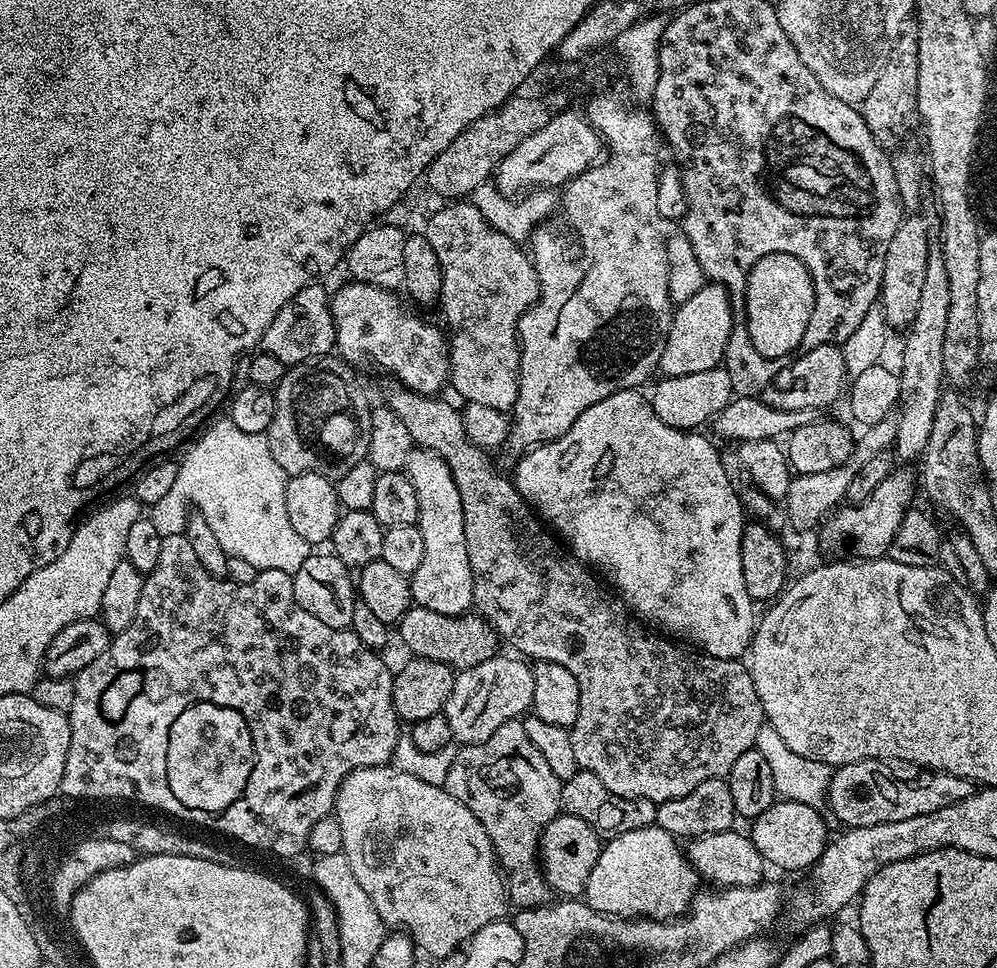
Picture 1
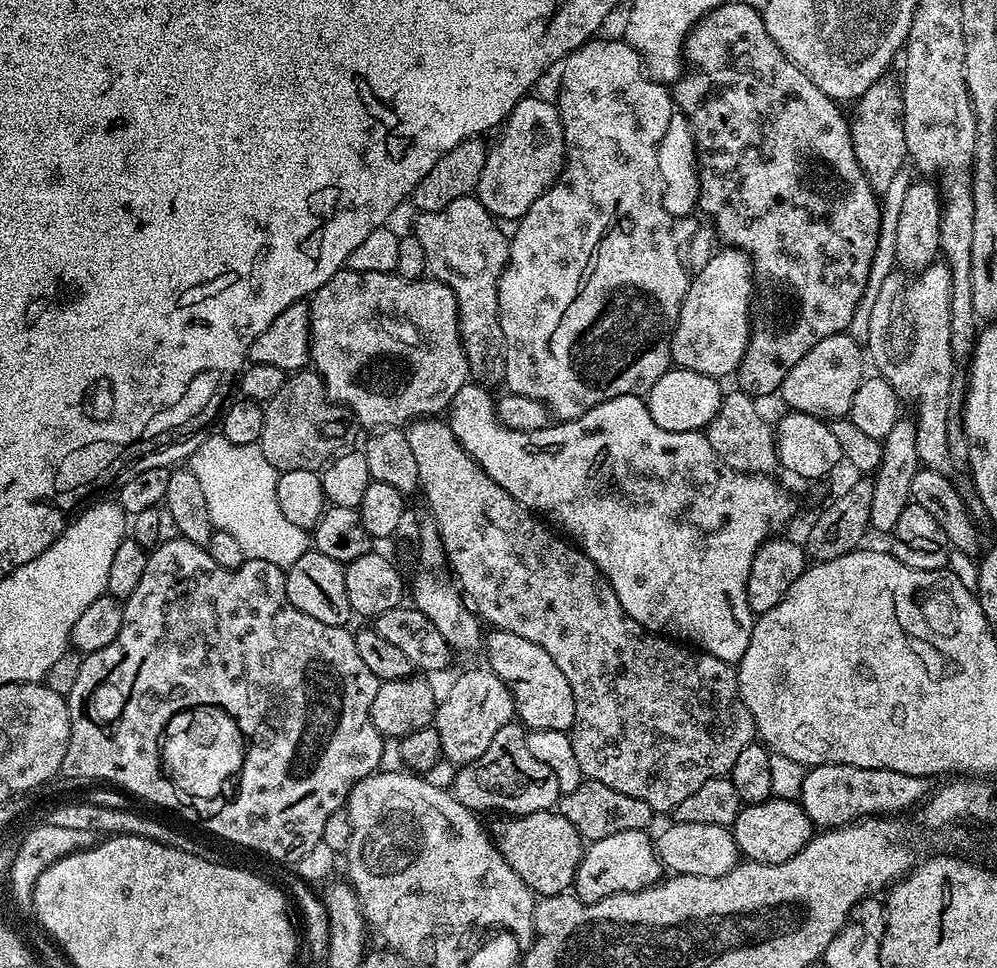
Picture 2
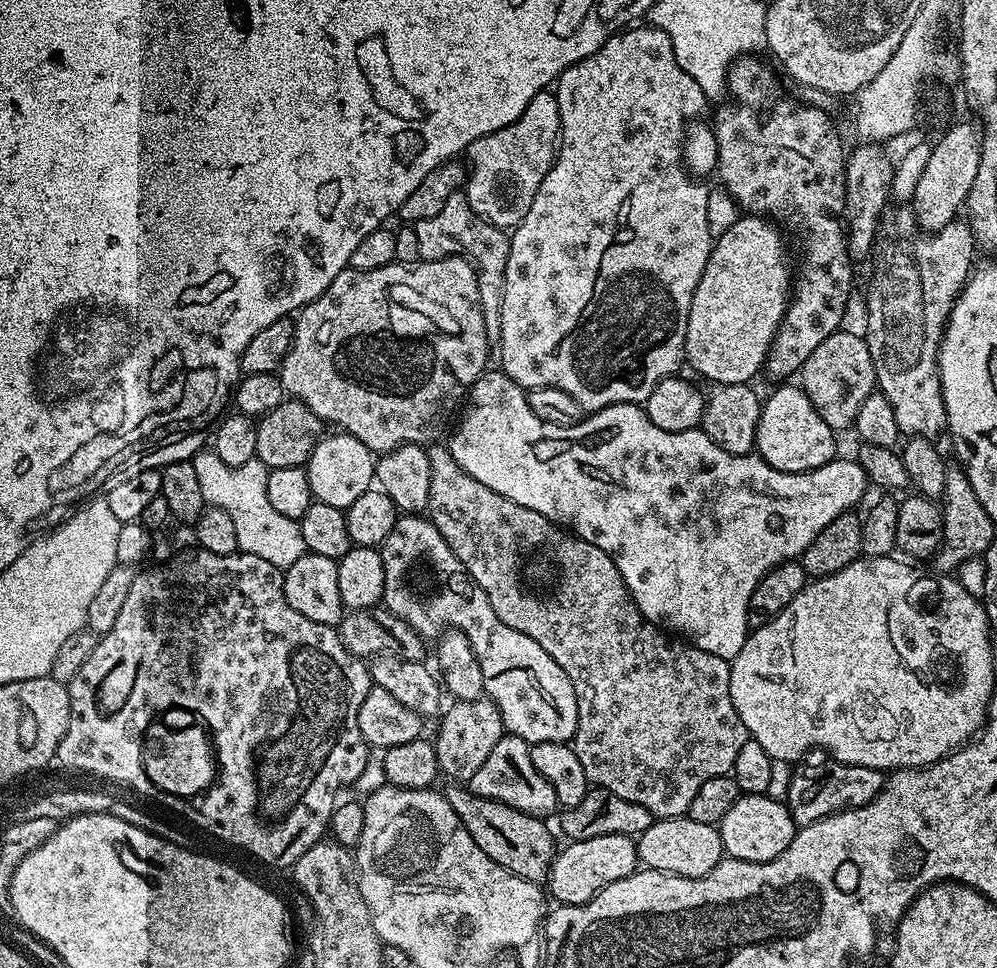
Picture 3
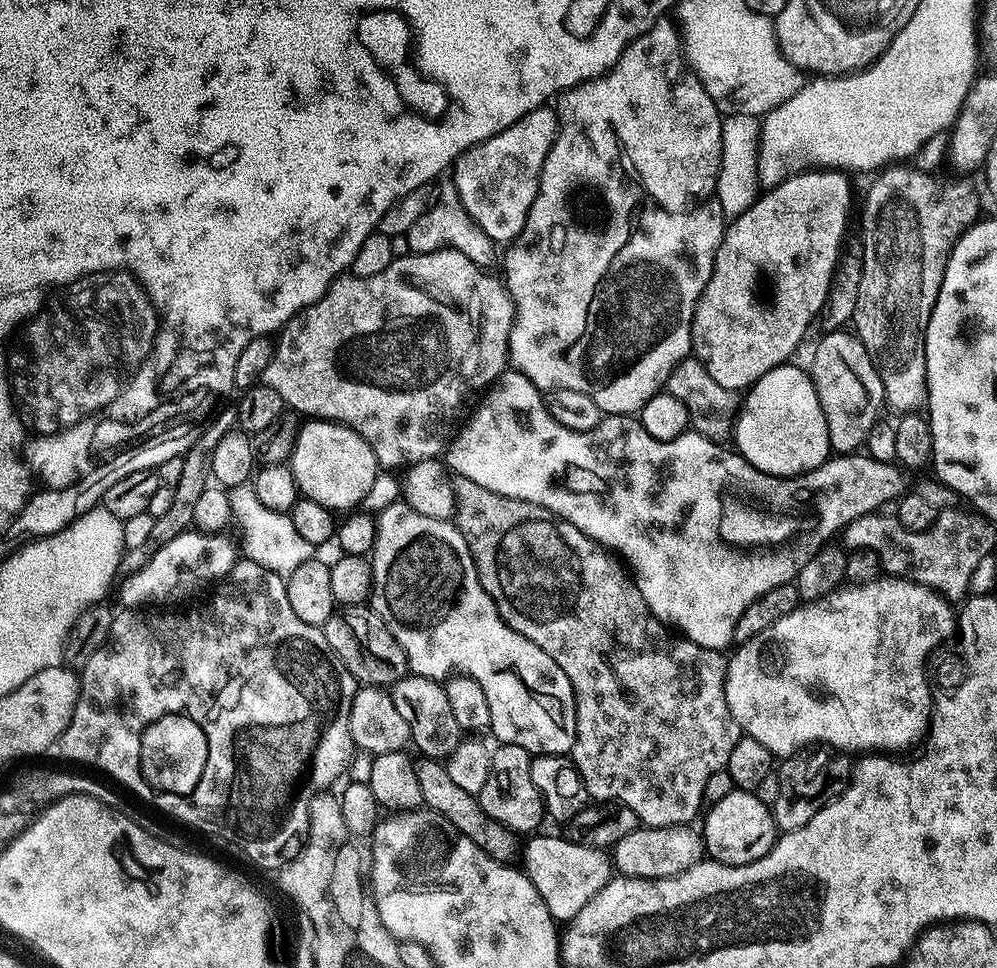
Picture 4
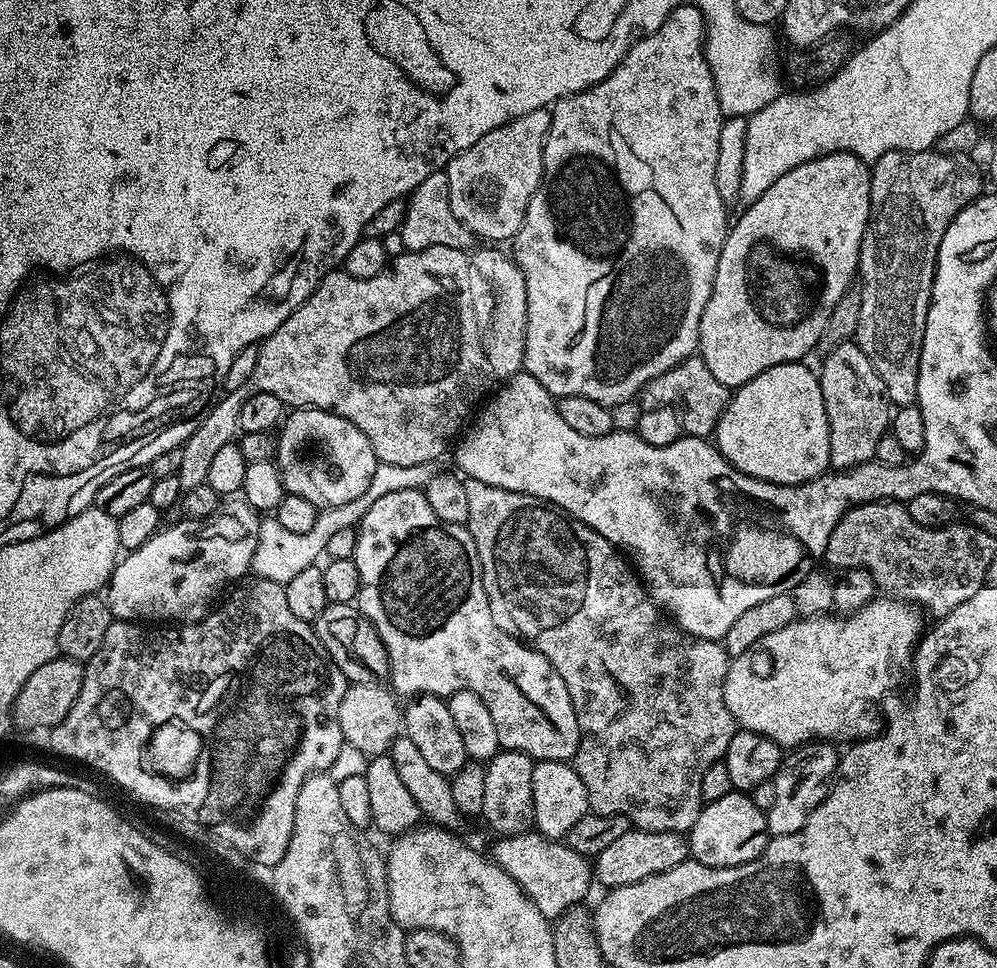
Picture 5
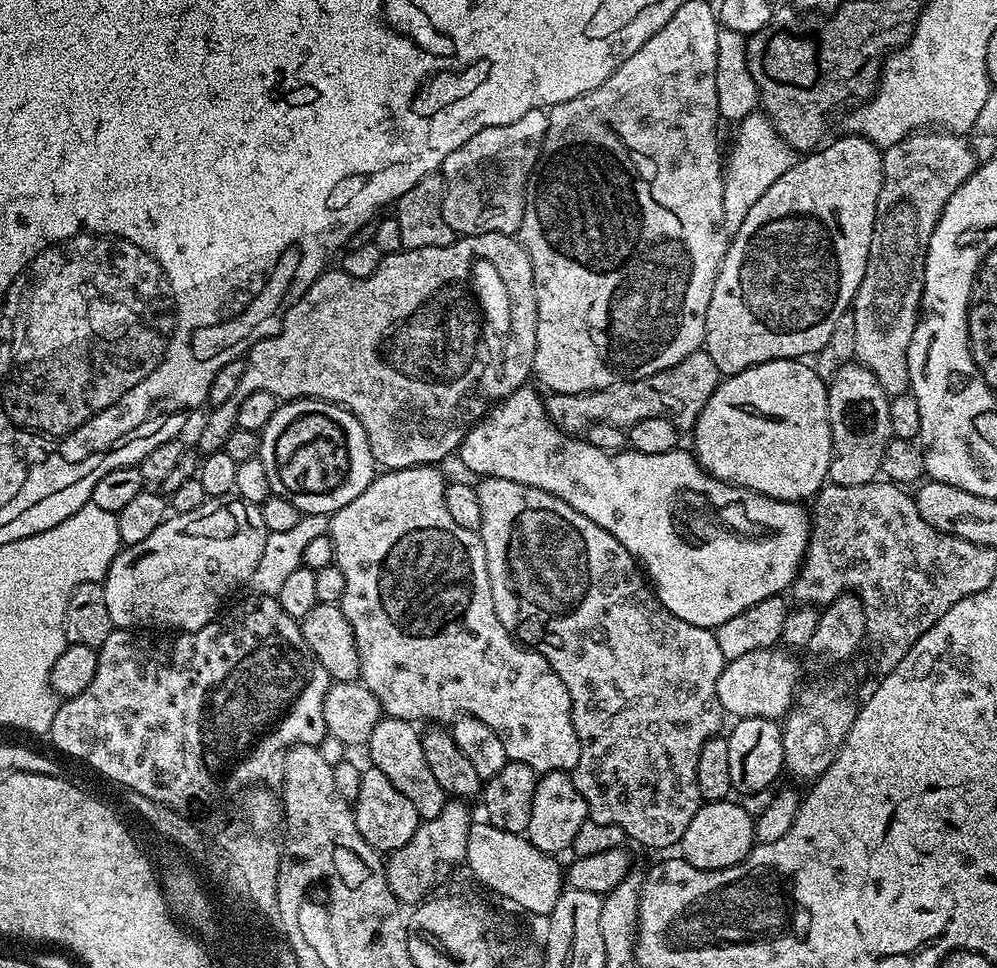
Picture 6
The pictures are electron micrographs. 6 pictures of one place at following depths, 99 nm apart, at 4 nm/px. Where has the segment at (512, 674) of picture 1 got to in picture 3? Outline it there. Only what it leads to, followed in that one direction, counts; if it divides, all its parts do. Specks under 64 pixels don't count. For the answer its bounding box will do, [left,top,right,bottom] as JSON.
[434,698,506,782]

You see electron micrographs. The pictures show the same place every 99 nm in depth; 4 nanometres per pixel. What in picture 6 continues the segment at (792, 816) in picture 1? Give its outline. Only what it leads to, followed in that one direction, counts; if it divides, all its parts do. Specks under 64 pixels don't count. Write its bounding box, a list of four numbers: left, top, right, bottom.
[678,799,756,870]

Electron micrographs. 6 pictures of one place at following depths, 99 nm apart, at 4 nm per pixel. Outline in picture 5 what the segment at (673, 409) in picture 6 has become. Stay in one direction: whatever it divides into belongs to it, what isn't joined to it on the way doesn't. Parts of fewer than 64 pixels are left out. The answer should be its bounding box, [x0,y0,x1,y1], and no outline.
[638,354,730,437]

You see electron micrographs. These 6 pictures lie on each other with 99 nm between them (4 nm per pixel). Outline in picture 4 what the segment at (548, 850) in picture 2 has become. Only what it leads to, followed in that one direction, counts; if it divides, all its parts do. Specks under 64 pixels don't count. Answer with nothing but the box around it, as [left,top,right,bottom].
[416,759,522,865]

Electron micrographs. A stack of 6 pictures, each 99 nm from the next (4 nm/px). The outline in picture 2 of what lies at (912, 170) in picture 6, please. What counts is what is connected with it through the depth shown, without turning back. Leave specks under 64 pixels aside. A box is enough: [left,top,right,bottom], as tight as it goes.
[866,262,954,469]

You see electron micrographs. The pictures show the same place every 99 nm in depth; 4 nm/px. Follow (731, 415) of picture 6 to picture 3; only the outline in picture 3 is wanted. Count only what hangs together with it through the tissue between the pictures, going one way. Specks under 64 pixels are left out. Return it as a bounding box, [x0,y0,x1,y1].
[755,382,837,472]

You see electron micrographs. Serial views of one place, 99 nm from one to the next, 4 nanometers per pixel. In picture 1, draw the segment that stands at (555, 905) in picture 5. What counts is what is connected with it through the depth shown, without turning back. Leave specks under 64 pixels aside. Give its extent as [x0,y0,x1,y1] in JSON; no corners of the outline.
[582,826,702,920]

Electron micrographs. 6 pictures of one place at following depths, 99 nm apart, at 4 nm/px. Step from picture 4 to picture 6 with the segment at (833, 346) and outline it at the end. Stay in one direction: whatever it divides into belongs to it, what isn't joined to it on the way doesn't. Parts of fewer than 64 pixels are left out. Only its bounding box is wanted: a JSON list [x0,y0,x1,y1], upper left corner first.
[828,362,893,486]

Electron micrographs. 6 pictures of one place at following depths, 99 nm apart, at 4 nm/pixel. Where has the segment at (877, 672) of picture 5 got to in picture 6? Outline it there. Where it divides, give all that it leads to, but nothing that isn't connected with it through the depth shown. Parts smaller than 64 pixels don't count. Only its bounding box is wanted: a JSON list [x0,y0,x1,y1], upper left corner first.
[718,647,801,721]

